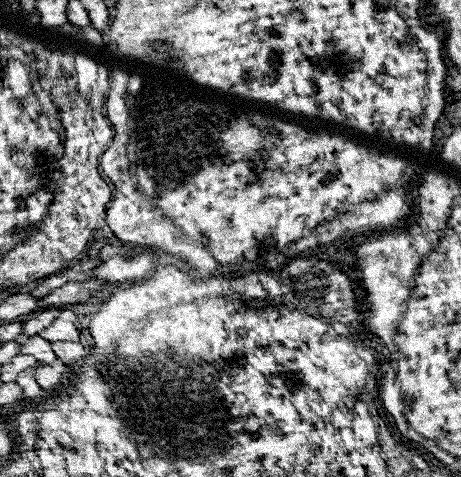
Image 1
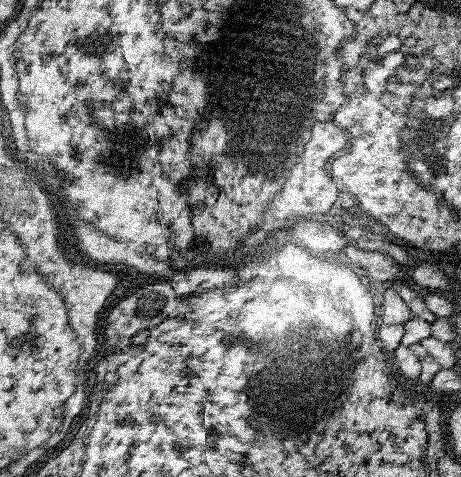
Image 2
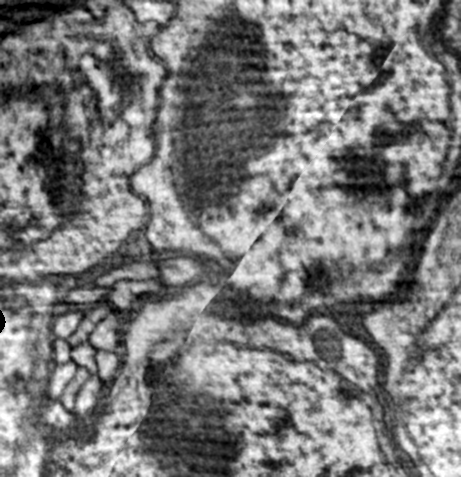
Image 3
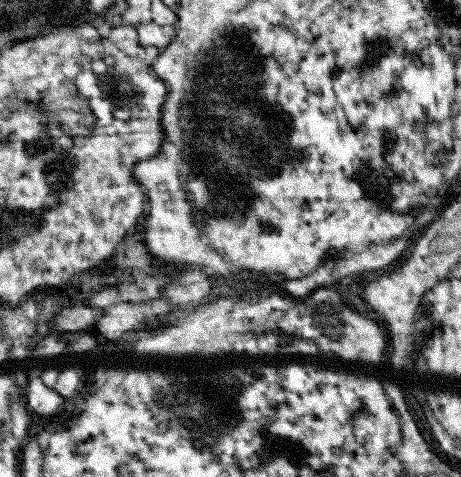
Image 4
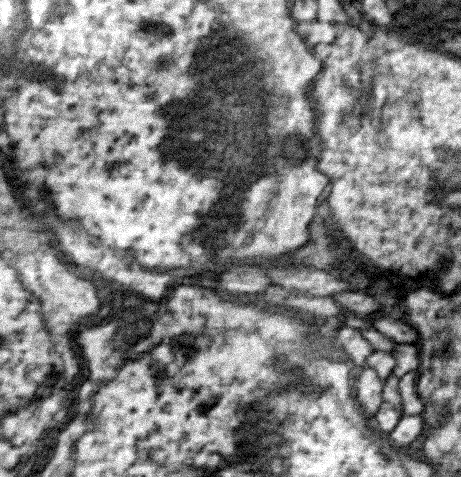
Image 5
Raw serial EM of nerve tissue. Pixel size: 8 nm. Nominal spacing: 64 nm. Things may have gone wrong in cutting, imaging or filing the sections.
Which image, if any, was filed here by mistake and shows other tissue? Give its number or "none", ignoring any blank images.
none

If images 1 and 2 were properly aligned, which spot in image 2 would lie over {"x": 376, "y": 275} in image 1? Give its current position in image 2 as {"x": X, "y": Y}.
{"x": 96, "y": 301}

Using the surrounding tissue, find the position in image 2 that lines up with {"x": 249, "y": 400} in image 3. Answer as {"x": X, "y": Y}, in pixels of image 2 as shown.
{"x": 235, "y": 338}

